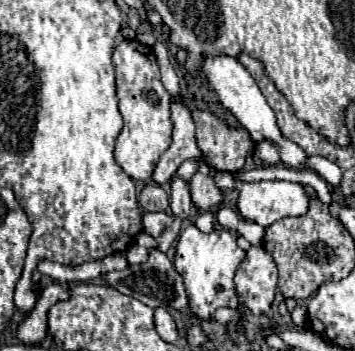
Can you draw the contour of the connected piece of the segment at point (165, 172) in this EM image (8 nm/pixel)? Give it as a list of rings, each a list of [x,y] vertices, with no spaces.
[[[182,97],[172,99],[172,107],[170,107],[170,117],[172,117],[172,145],[164,151],[164,155],[160,157],[154,173],[152,173],[152,181],[156,185],[166,185],[172,175],[176,173],[176,169],[182,165],[182,161],[190,159],[190,157],[198,157],[200,159],[200,171],[206,175],[214,175],[216,171],[210,169],[200,155],[200,149],[196,145],[194,139],[194,121],[190,117],[190,109],[184,105]]]

